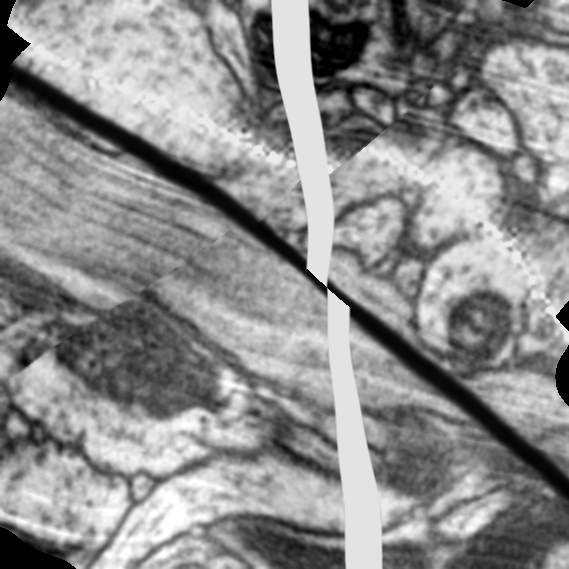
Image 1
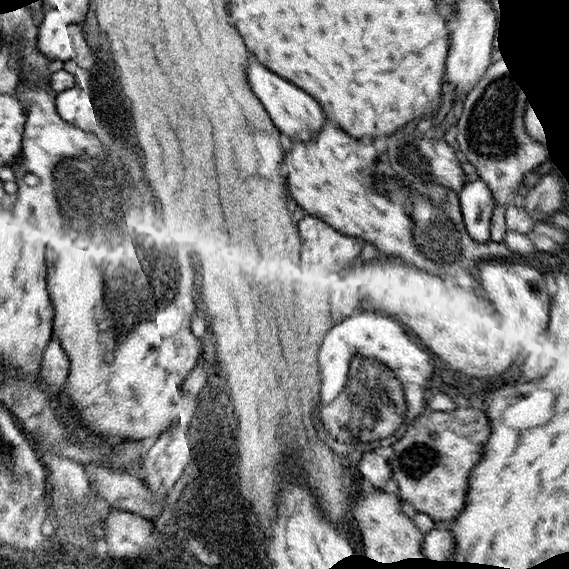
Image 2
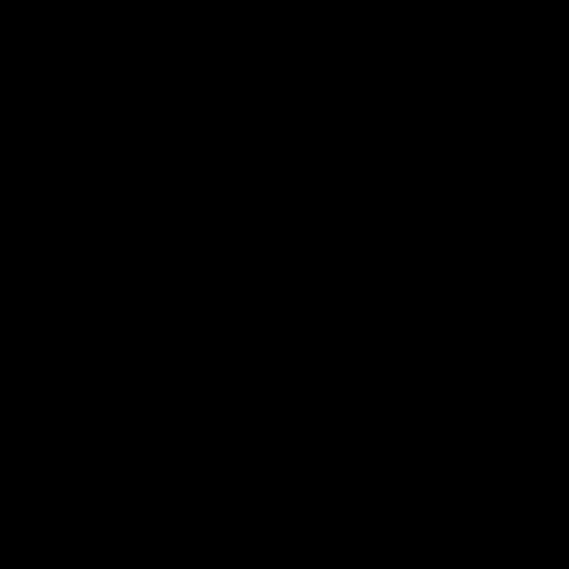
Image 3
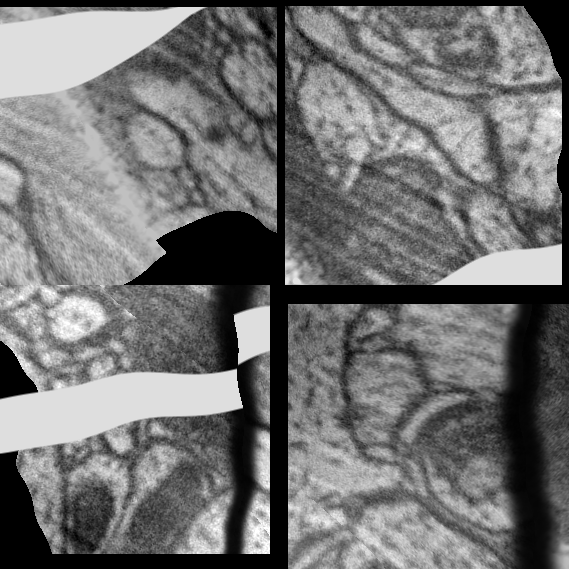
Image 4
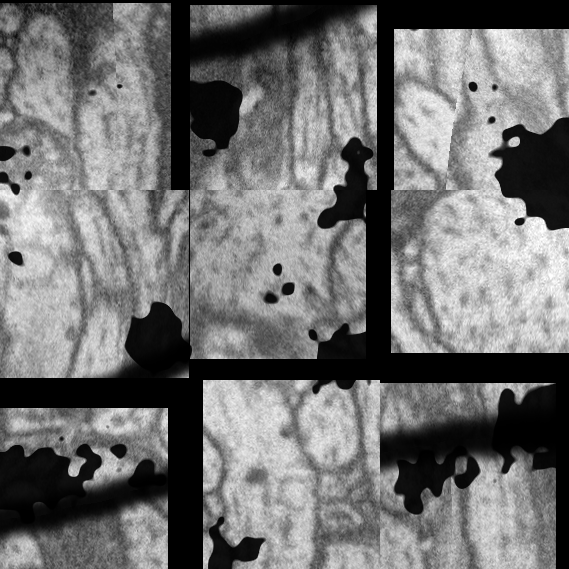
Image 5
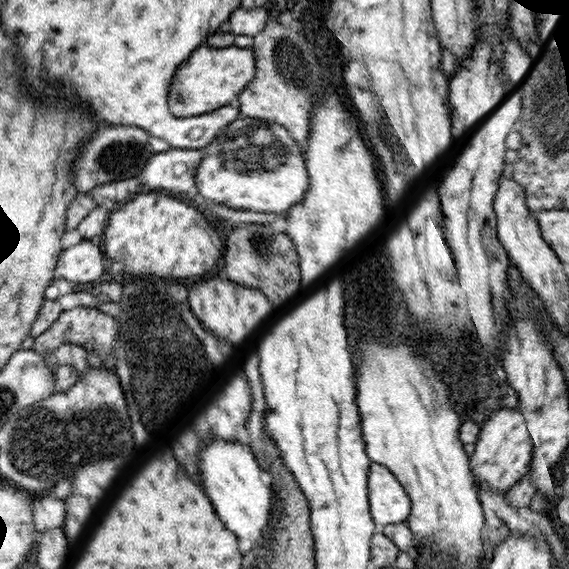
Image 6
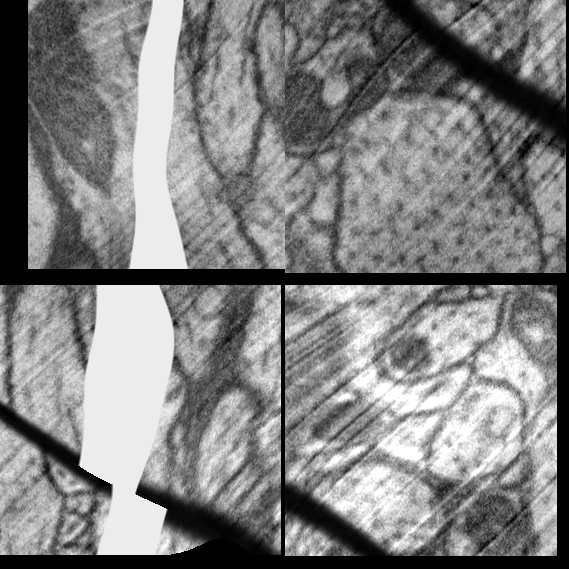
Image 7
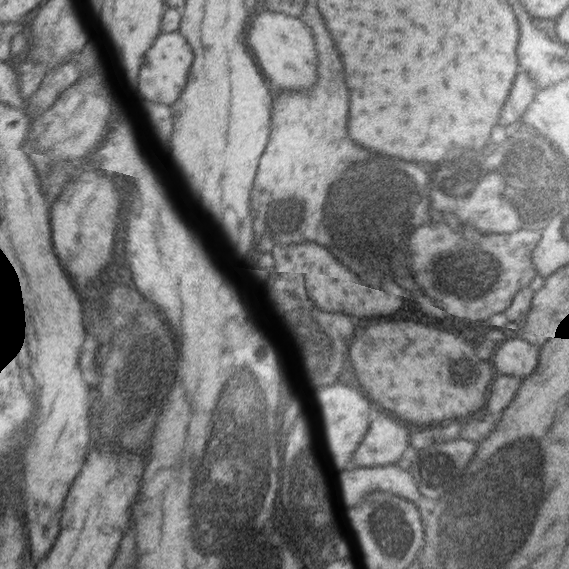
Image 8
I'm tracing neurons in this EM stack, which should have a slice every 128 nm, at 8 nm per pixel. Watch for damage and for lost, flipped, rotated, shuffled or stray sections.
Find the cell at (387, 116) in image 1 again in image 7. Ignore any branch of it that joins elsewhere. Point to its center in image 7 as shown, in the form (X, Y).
(325, 548)

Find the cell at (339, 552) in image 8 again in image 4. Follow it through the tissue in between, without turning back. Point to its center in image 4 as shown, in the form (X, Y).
(380, 383)

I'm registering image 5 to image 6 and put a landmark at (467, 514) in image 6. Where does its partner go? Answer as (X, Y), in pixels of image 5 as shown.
(292, 478)

